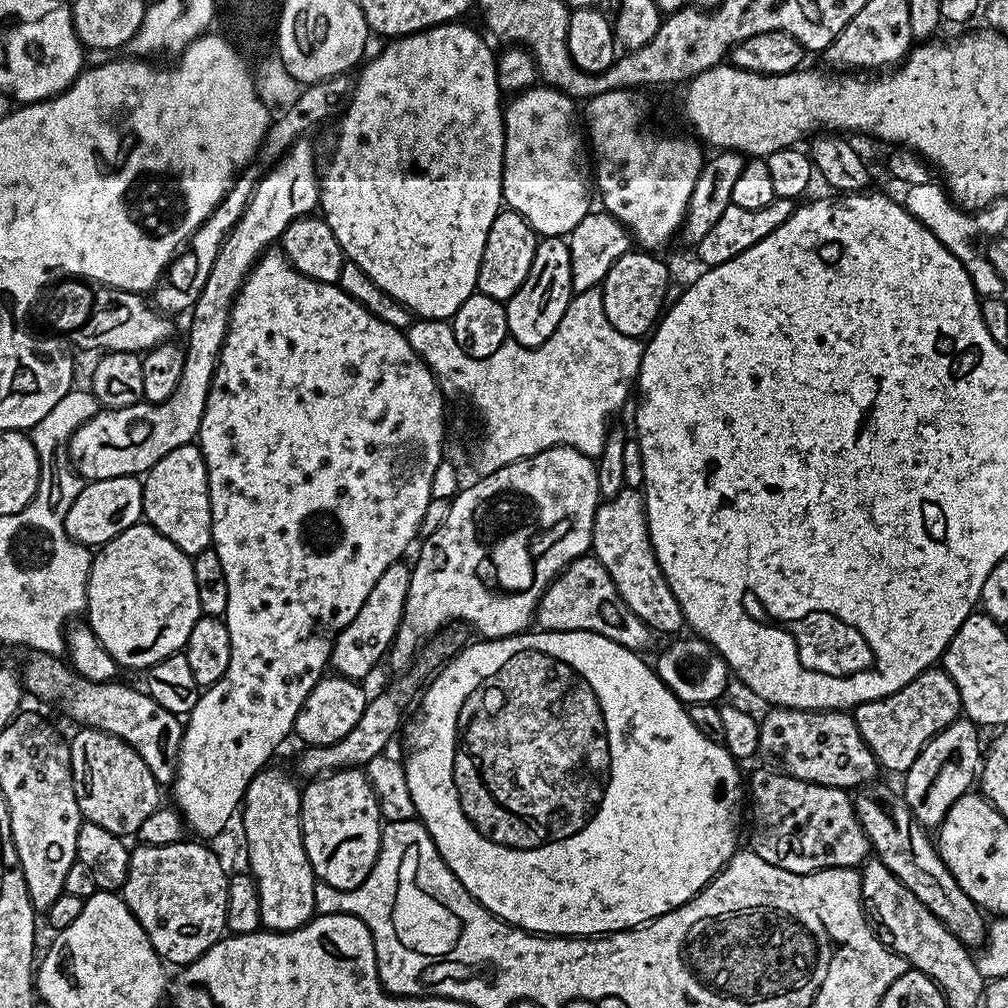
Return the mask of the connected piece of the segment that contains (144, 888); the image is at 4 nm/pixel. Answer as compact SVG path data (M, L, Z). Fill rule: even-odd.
M179 842L170 845L150 845L141 843L139 846L131 849L128 857L128 877L122 889L122 895L128 904L129 910L134 914L134 918L142 926L142 930L150 938L152 949L160 955L161 961L172 964L180 964L179 966L187 966L193 964L203 952L210 950L210 946L214 946L225 935L226 929L226 894L228 893L228 877L221 869L218 858L212 853L209 845L204 842L196 842L200 844L186 844L187 842Z

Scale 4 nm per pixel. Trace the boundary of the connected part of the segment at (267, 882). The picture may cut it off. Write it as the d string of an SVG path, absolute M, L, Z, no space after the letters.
M265 767L263 772L259 772L244 792L242 815L246 828L246 841L249 842L247 867L258 888L261 925L270 932L293 932L295 928L307 924L316 912L314 890L318 881L316 875L312 873L310 858L304 849L304 835L300 829L301 785L299 783L296 785L292 781L290 773L272 767Z

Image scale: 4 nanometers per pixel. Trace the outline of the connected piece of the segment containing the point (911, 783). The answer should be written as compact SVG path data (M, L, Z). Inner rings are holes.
M958 718L950 726L946 726L927 744L914 758L914 766L903 773L904 788L902 795L906 806L912 811L916 823L925 830L939 829L946 818L950 806L958 802L958 798L969 795L971 786L978 776L982 763L982 744L977 725L967 718Z

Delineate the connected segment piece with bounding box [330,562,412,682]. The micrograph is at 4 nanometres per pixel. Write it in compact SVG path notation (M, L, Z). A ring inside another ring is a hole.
M397 562L388 567L386 574L382 574L378 582L374 582L374 590L370 590L366 602L362 602L362 610L358 610L358 614L354 614L351 622L337 632L336 640L332 643L330 664L335 675L364 682L375 670L376 663L385 659L393 640L396 639L400 620L404 617L404 603L408 597L411 577L411 567L407 563L404 565L404 562Z

